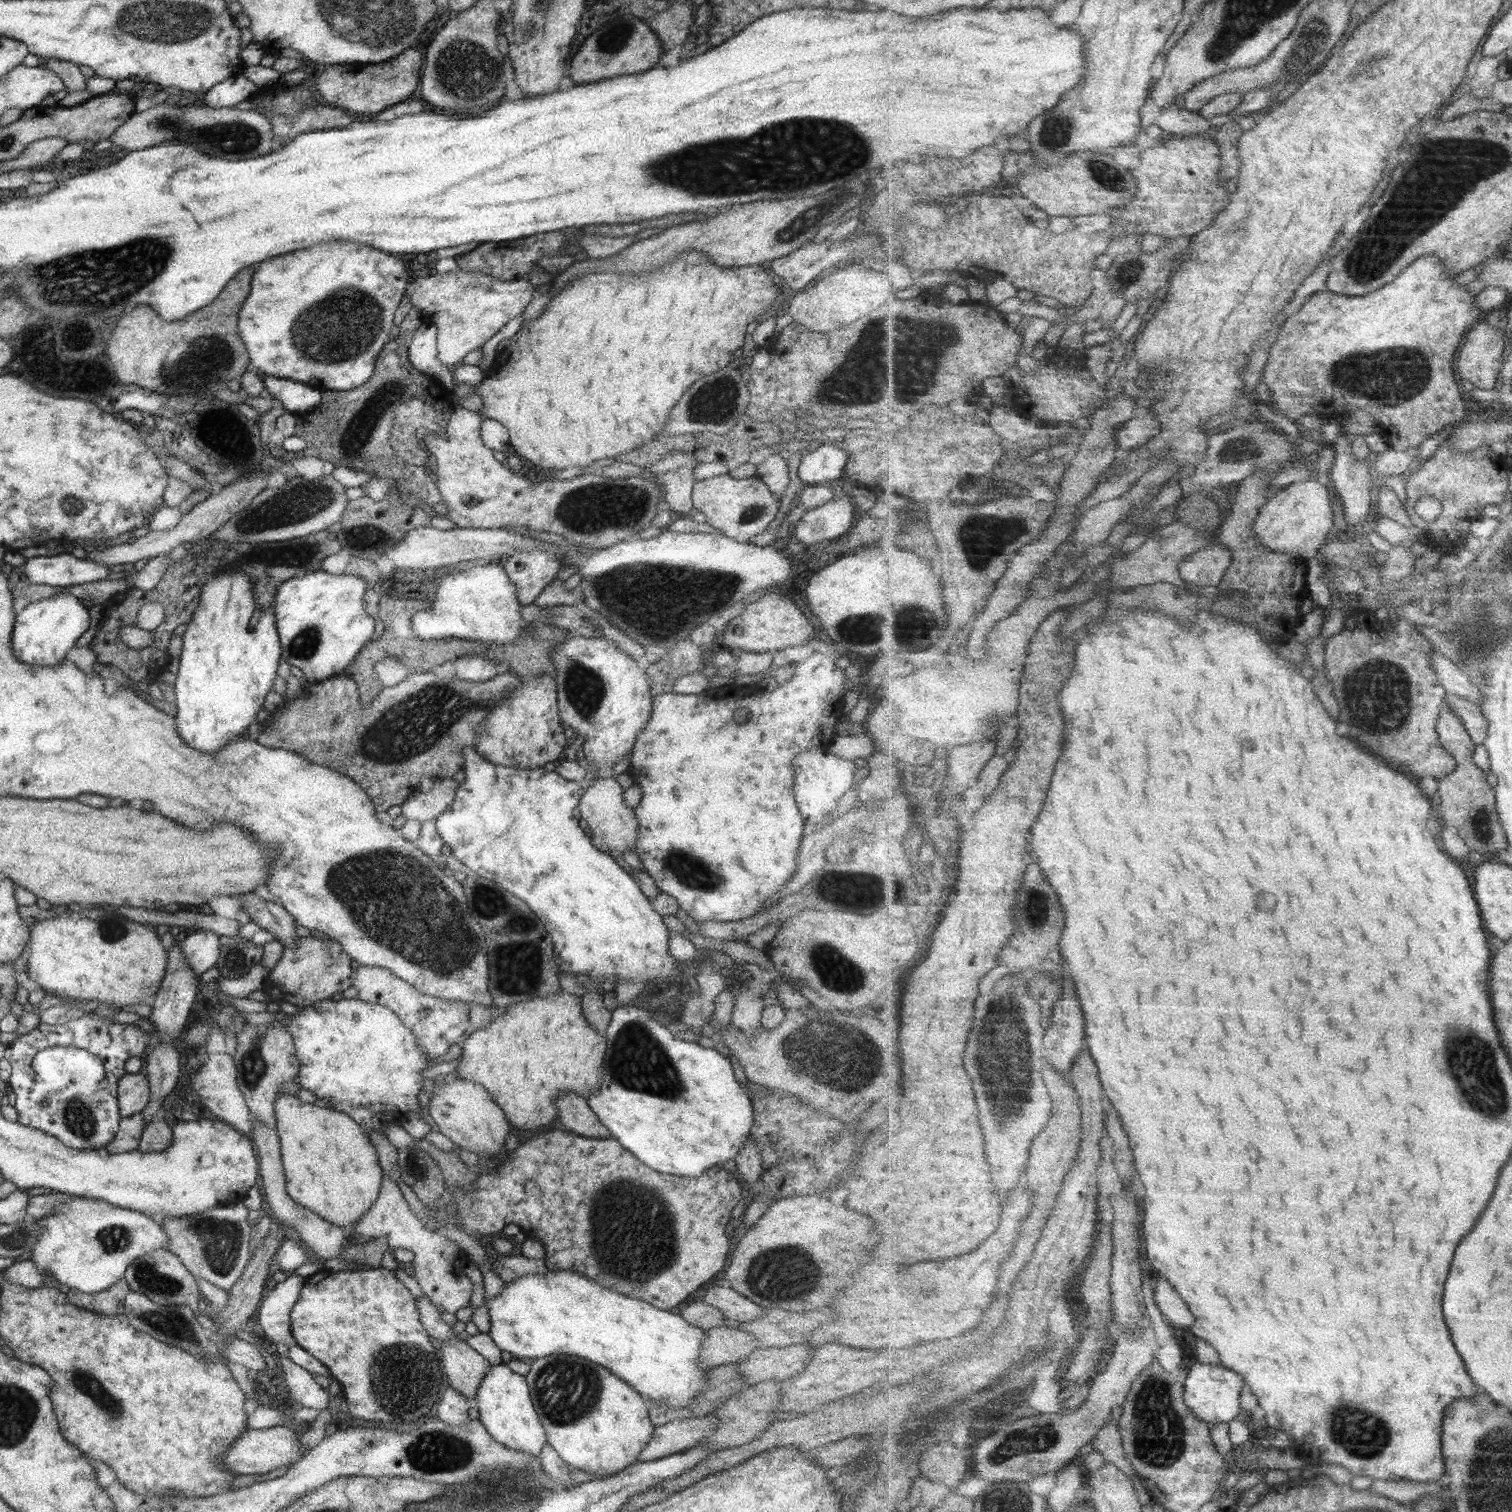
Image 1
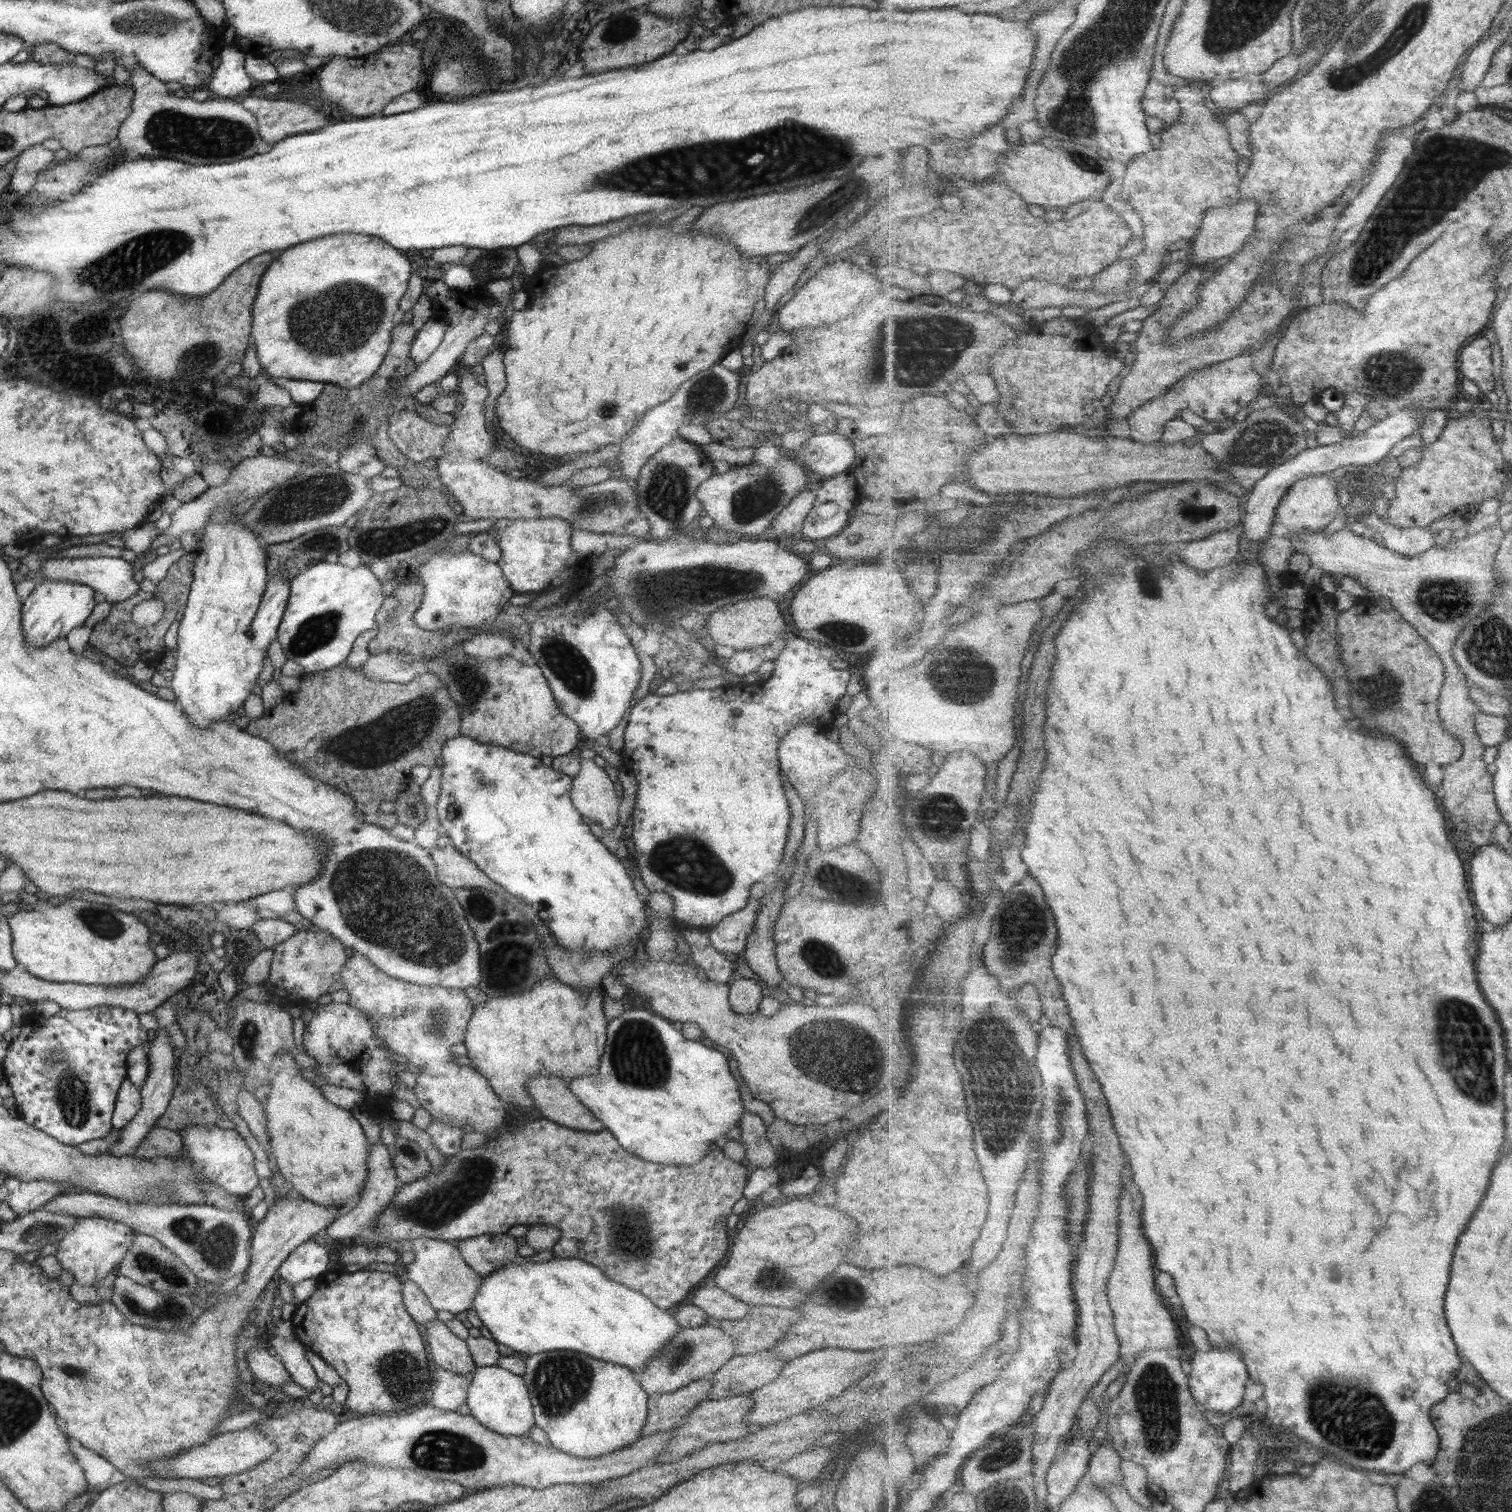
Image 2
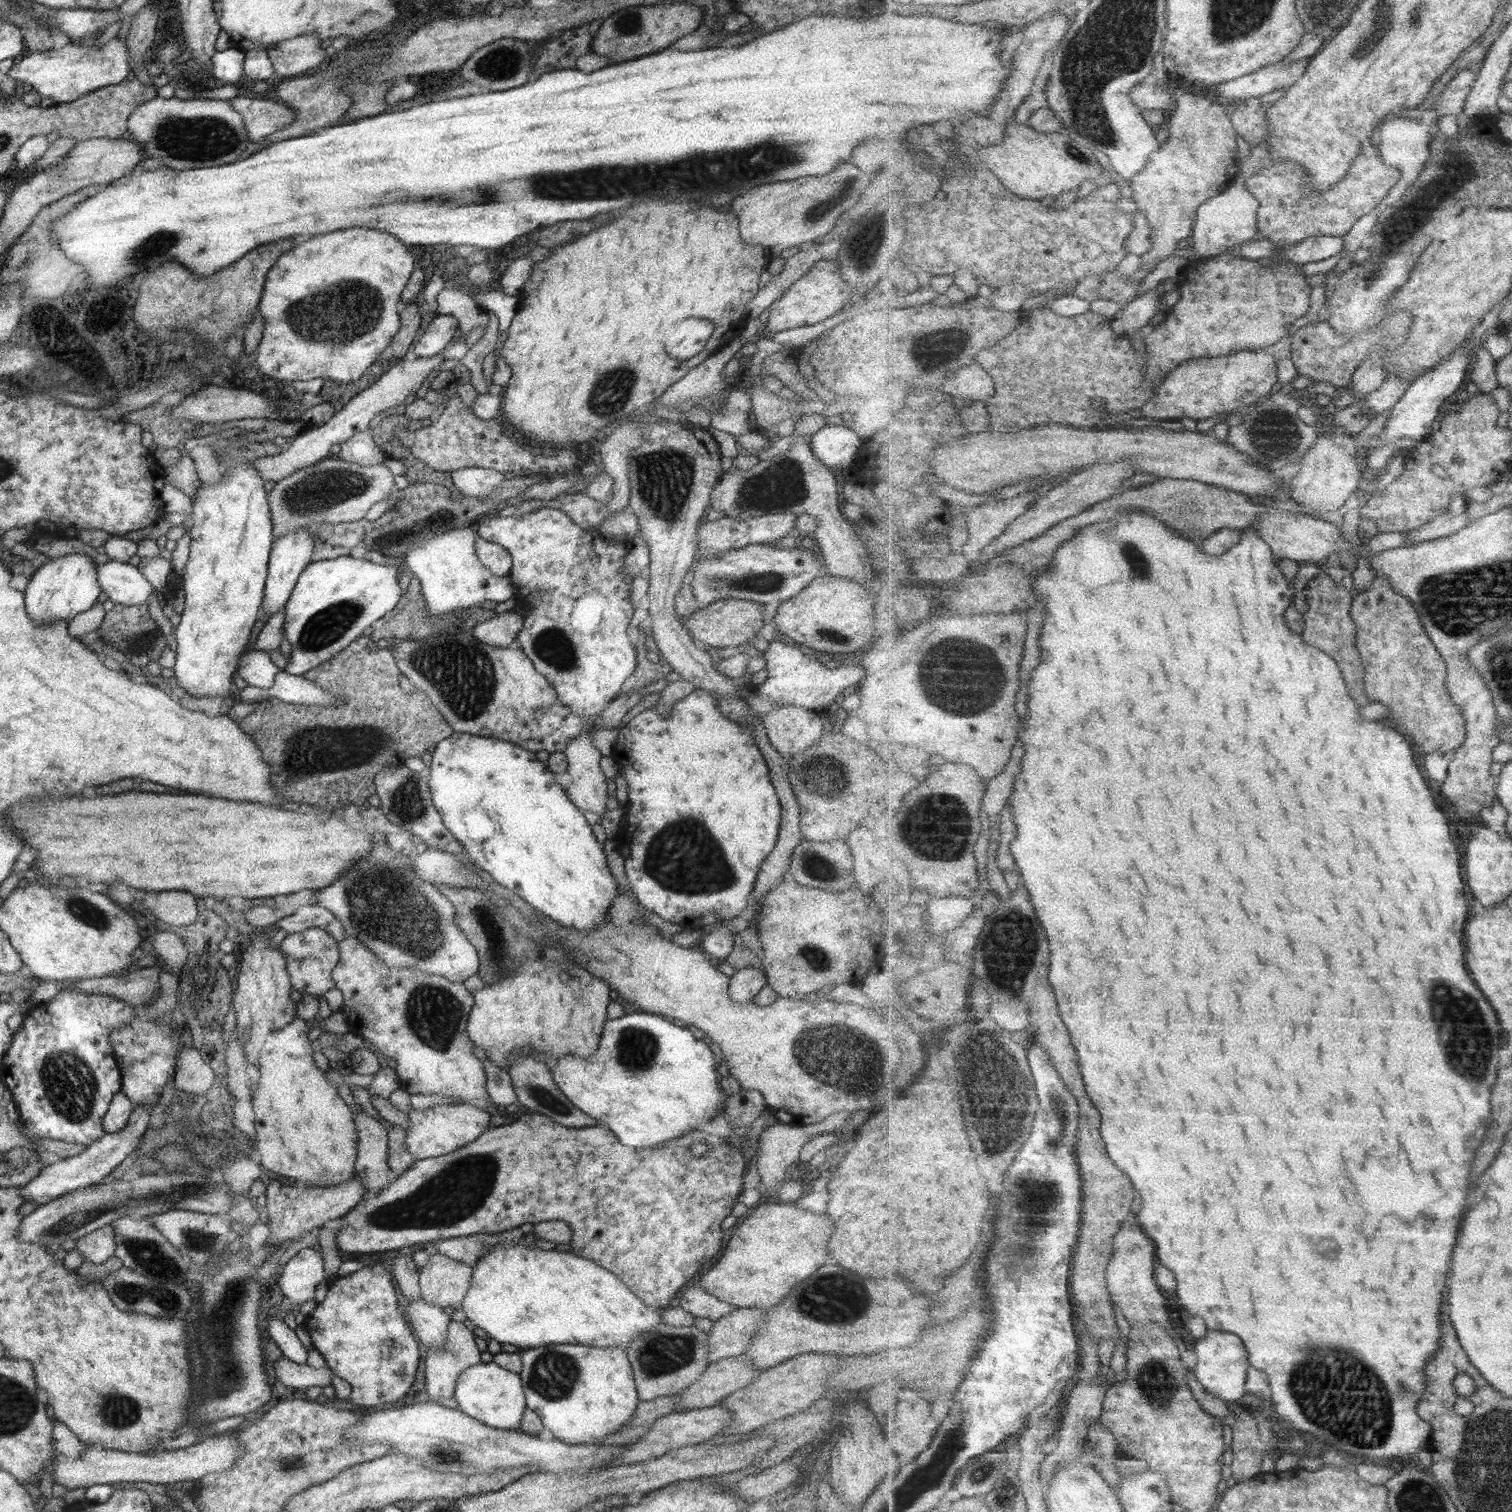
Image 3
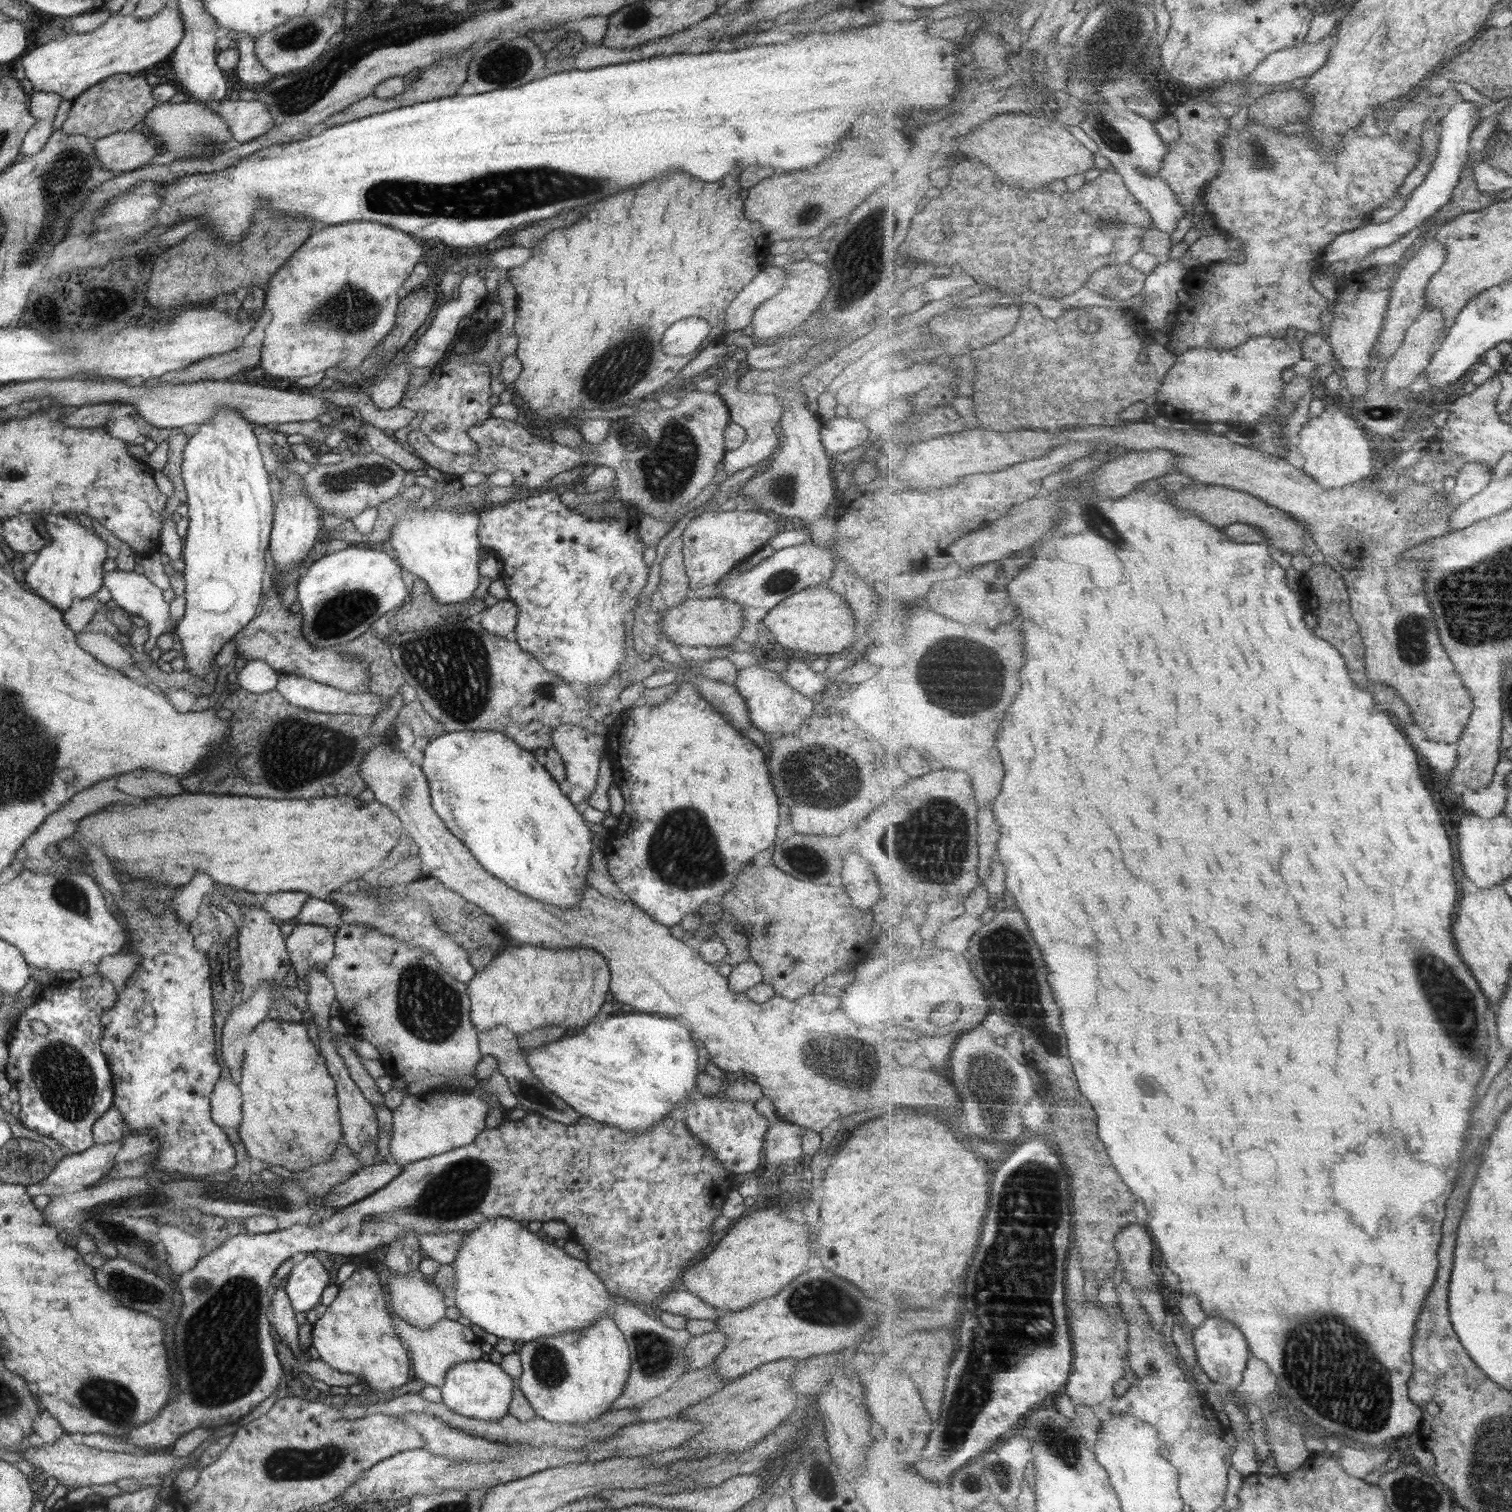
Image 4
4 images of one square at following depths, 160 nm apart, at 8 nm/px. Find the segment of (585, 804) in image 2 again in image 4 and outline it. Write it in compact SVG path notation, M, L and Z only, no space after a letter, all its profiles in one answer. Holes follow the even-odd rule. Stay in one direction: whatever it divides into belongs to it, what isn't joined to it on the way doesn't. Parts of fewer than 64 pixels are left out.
M571 722L560 724L551 735L553 750L561 757L564 764L566 781L573 784L568 799L573 803L587 802L594 791L597 780L597 768L605 752L606 741L601 735L594 735L590 728L575 726Z

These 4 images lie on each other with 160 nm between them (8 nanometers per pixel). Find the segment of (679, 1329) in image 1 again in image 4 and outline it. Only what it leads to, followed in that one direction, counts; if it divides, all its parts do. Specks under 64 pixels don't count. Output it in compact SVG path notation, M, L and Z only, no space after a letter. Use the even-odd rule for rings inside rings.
M505 1217L489 1218L475 1230L465 1233L451 1266L455 1271L451 1296L460 1316L487 1334L513 1342L531 1342L544 1336L587 1329L599 1315L611 1316L614 1306L621 1301L608 1293L607 1287L586 1263L567 1255L560 1243L549 1244L527 1231L523 1223Z

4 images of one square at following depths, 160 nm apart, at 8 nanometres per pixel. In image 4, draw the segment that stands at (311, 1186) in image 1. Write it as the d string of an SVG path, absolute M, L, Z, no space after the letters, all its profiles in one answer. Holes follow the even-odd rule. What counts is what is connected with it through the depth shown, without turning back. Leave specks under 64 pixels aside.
M265 1017L247 1036L240 1071L241 1080L237 1088L242 1098L242 1121L238 1133L249 1157L295 1173L332 1156L336 1144L342 1142L335 1084L324 1065L324 1058L315 1051L302 1022L281 1022Z

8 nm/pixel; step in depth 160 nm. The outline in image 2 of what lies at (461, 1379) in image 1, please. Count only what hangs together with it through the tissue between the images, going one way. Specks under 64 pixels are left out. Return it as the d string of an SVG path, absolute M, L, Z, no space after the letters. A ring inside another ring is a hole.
M436 1319L420 1329L426 1333L424 1344L429 1348L431 1361L439 1369L453 1374L472 1374L477 1368L466 1342L451 1333L443 1322Z

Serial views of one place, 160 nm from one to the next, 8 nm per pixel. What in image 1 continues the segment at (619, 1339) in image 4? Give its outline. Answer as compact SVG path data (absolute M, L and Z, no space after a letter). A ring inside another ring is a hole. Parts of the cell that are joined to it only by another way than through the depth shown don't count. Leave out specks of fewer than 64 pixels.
M557 1354L533 1359L529 1368L524 1379L529 1387L531 1404L538 1414L539 1424L543 1426L546 1444L565 1464L592 1474L597 1479L613 1476L638 1460L639 1453L649 1442L655 1427L648 1418L642 1396L626 1382L611 1374L607 1368L572 1355Z

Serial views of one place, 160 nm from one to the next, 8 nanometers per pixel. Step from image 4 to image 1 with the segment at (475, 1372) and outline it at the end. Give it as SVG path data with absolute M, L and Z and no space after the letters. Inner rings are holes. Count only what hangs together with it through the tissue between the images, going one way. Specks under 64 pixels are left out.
M503 1363L490 1366L476 1390L472 1403L478 1408L478 1421L495 1442L509 1450L539 1456L541 1449L546 1445L546 1437L543 1426L539 1424L535 1407L531 1404L529 1387L524 1376L515 1374Z

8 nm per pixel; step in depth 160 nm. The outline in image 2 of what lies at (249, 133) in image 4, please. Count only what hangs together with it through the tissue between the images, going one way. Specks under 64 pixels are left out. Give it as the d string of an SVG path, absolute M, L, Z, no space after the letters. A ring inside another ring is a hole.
M242 96L241 106L256 118L258 135L263 142L275 144L287 135L309 133L323 128L329 120L320 111L293 101Z

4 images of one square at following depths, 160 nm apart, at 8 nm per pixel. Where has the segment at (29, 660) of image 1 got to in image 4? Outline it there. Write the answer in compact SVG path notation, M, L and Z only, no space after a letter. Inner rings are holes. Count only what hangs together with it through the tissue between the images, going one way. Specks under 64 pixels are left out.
M49 514L45 518L45 528L53 541L36 553L35 561L25 573L24 585L35 596L63 613L75 598L91 597L101 588L104 575L101 564L106 558L105 548L108 546L94 531L88 531L77 522L69 522L63 516Z

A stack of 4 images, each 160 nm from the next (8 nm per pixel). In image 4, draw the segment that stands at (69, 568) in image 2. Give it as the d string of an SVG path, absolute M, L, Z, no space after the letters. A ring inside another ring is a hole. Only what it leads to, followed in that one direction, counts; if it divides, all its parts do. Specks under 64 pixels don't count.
M114 569L105 571L102 576L102 584L107 588L112 596L113 602L122 610L133 616L137 622L145 624L148 628L148 637L144 642L143 650L149 653L155 648L155 640L159 634L169 631L174 626L169 620L168 604L163 601L162 590L155 587L144 575L137 574L134 571L125 572L124 570Z

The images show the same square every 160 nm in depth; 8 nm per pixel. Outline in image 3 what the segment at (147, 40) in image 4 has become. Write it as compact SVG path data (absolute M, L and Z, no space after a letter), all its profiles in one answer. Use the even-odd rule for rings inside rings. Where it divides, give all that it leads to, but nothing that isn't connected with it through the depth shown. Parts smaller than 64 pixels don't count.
M111 39L101 47L83 47L78 43L67 43L63 47L26 54L19 62L11 65L6 75L17 83L25 82L32 86L40 97L50 98L54 103L68 103L85 94L120 83L130 78L128 52L124 39Z

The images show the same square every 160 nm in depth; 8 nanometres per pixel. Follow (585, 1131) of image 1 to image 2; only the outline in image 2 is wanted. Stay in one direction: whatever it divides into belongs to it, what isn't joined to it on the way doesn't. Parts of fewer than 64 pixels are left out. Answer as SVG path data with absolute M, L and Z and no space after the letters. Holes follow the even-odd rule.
M541 1076L533 1080L530 1078L525 1080L523 1088L533 1098L535 1108L547 1120L573 1130L587 1132L603 1130L603 1123L585 1106L579 1104L577 1097L567 1088L566 1080L561 1077Z

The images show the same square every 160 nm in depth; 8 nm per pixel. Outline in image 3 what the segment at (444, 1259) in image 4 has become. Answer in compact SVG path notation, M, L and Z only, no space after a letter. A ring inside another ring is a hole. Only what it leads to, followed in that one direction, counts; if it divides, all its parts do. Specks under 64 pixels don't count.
M518 1228L497 1234L471 1234L437 1240L428 1246L428 1250L473 1267L488 1250L492 1249L492 1246L500 1242L520 1242L523 1236Z

